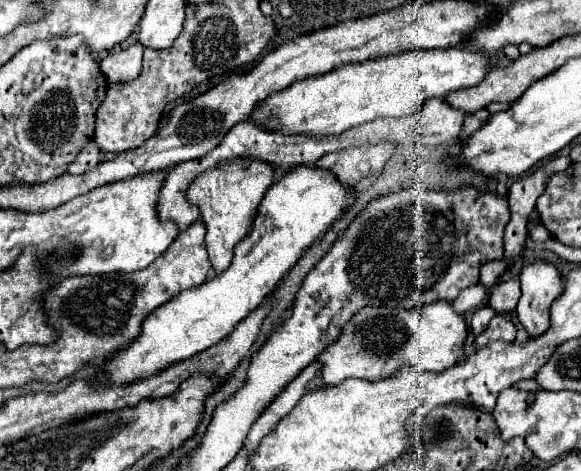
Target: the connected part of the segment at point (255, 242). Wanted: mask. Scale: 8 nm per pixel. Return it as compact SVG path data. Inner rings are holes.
M295 166L289 170L263 196L253 230L235 246L231 266L223 274L203 282L199 288L183 292L167 306L155 310L155 314L149 314L147 322L143 322L141 336L127 350L121 350L107 360L103 376L115 384L127 384L195 356L219 342L275 290L279 280L297 264L303 252L323 236L335 220L341 220L347 214L353 200L355 186L341 182L329 170L317 166Z

